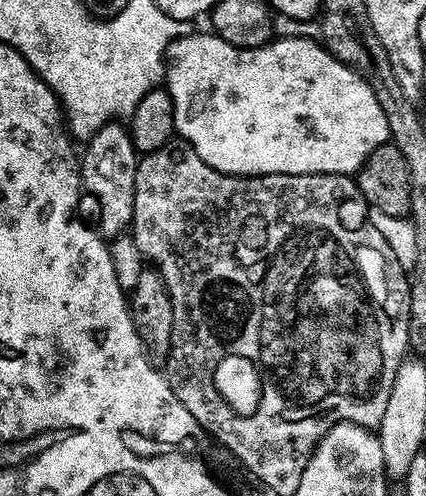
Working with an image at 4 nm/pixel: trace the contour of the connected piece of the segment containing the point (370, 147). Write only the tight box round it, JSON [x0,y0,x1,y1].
[164,32,390,176]

